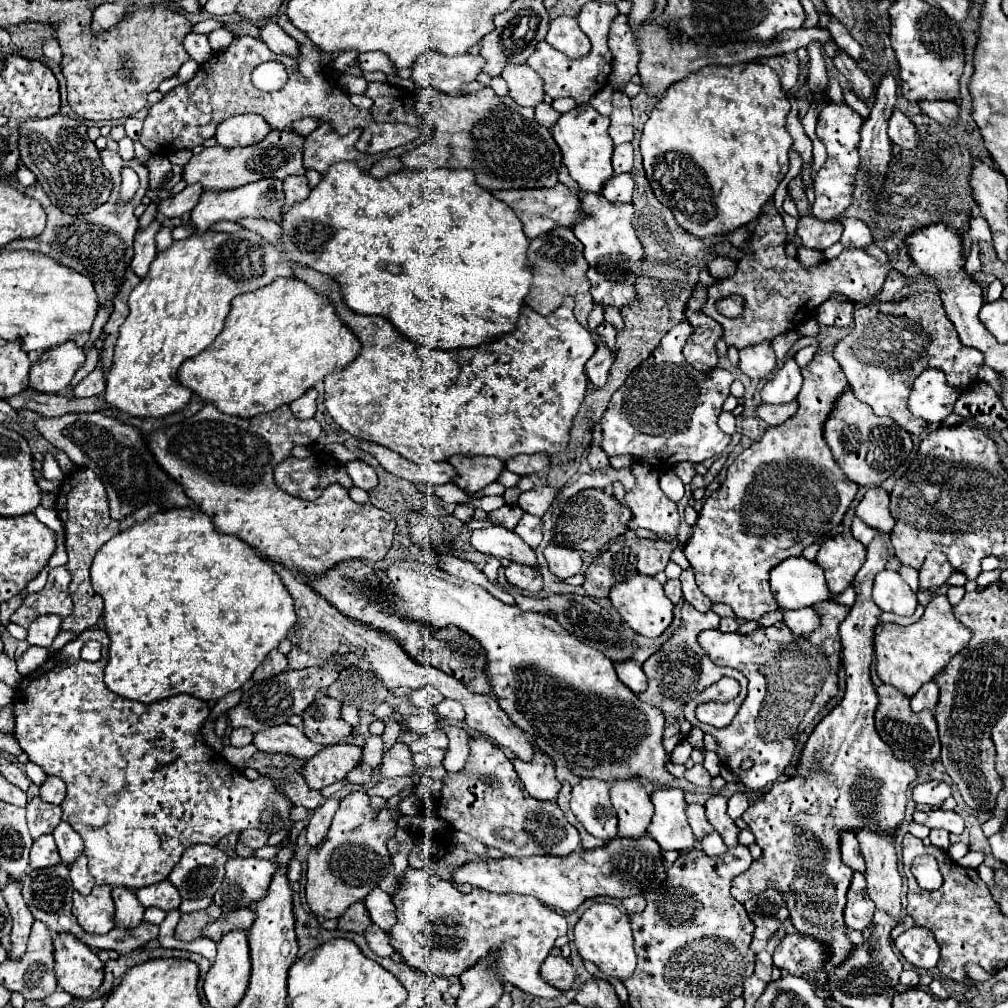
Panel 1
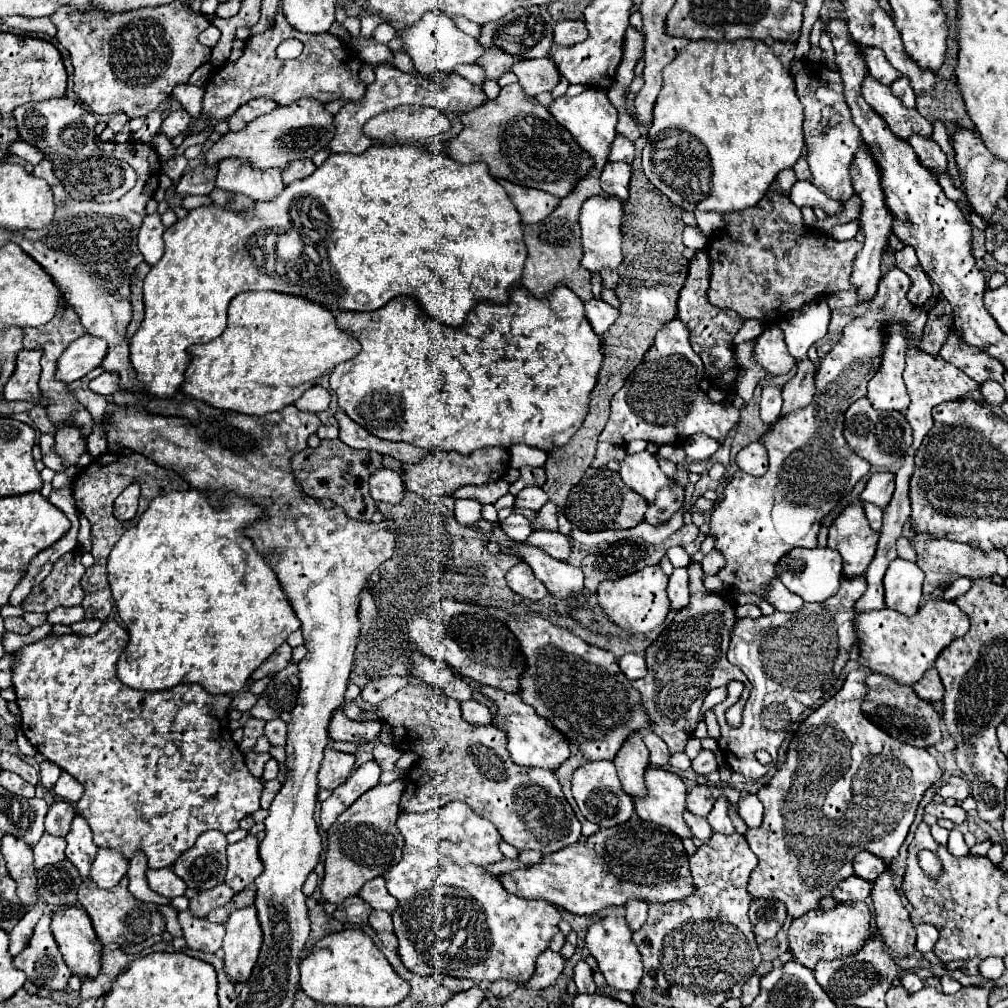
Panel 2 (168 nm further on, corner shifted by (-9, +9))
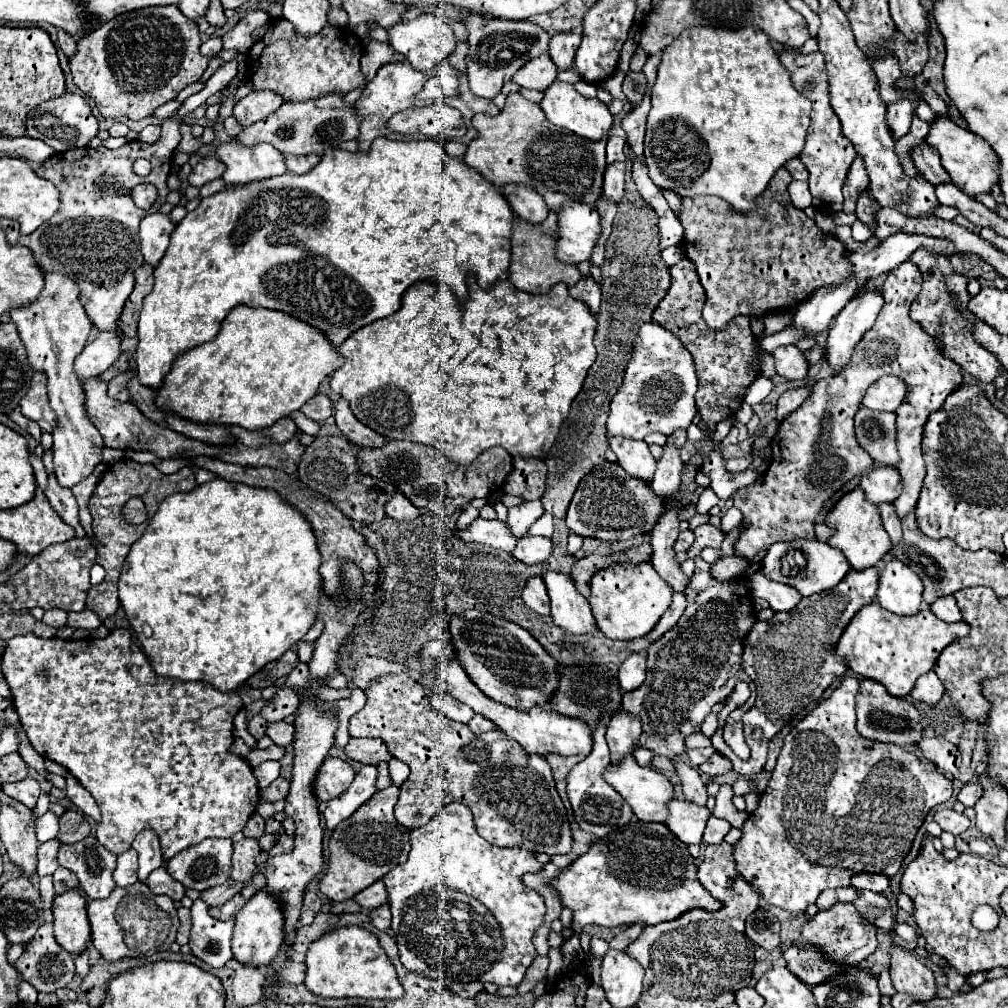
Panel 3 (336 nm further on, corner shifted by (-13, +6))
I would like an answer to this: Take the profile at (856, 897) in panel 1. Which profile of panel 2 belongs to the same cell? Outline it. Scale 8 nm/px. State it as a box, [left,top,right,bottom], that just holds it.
[832,874,870,902]

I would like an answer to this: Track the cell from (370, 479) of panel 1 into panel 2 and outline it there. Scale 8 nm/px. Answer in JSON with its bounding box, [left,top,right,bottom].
[370,468,404,504]

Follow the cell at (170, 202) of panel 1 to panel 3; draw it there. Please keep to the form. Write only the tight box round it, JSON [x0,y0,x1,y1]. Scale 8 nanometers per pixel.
[188,153,224,187]

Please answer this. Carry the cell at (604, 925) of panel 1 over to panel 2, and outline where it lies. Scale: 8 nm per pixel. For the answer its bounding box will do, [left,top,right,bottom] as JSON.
[586,916,642,992]

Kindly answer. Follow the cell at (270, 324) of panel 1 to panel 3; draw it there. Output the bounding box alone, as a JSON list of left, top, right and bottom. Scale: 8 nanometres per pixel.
[156,305,342,429]

